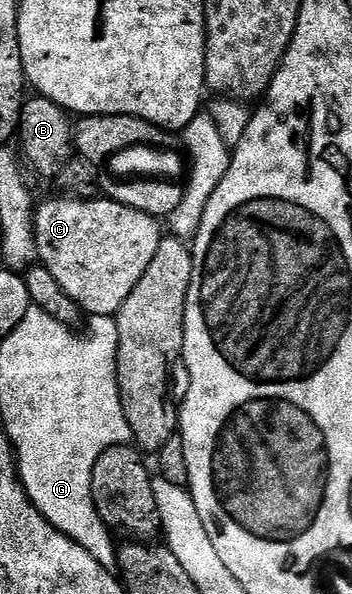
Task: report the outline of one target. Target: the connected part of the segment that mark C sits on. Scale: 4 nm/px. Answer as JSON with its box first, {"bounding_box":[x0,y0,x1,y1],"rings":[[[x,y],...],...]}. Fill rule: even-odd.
{"bounding_box":[34,198,161,317],"rings":[[[58,198],[47,200],[34,209],[35,216],[35,254],[38,263],[49,270],[57,280],[57,286],[88,317],[115,316],[121,310],[125,298],[133,294],[133,286],[141,282],[141,274],[149,270],[153,254],[161,239],[160,221],[141,210],[121,204],[117,200],[96,198],[94,200],[76,200]]]}

